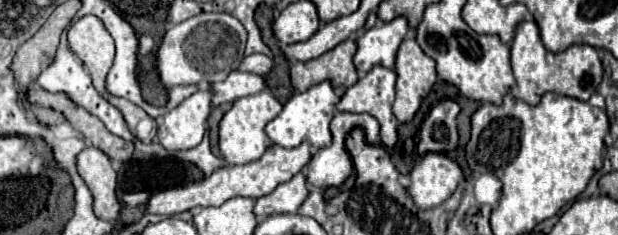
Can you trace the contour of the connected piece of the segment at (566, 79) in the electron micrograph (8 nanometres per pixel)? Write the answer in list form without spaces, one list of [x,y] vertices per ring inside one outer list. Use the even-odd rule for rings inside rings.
[[[522,21],[518,25],[518,31],[514,35],[514,49],[510,49],[510,53],[512,53],[512,69],[516,79],[516,87],[512,95],[516,99],[526,101],[528,105],[538,105],[540,97],[548,91],[576,97],[580,101],[588,101],[602,81],[602,63],[594,47],[572,45],[562,53],[550,53],[542,45],[536,21]]]

